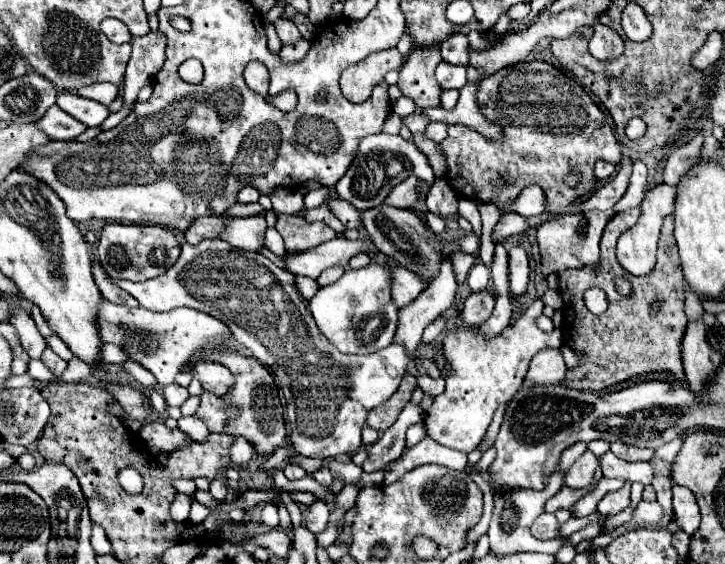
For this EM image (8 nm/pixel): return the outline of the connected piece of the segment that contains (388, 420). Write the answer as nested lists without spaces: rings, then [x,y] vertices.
[[[404,374],[400,388],[392,394],[390,400],[386,400],[384,404],[380,404],[374,410],[370,410],[366,424],[379,433],[386,431],[392,426],[392,422],[396,422],[400,410],[410,402],[410,396],[412,396],[414,388],[416,388],[416,378],[410,376],[410,374]]]

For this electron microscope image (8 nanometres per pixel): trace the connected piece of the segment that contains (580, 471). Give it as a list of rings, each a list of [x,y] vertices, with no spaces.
[[[586,450],[566,472],[566,486],[570,486],[570,488],[588,486],[592,482],[596,468],[598,468],[598,458],[590,450]]]

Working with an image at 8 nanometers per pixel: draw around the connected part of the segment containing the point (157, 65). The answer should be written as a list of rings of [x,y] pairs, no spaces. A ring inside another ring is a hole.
[[[150,30],[148,34],[132,40],[132,56],[124,78],[124,102],[136,102],[136,96],[144,84],[150,84],[164,64],[166,38],[160,30]]]

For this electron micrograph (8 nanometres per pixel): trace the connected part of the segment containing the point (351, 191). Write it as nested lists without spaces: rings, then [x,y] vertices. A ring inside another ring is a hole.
[[[374,134],[366,136],[360,142],[358,154],[352,162],[352,166],[346,170],[346,174],[336,182],[336,192],[342,200],[350,202],[356,210],[364,212],[370,208],[376,208],[384,202],[384,198],[392,192],[394,186],[398,186],[408,176],[418,176],[420,180],[426,180],[432,184],[436,180],[426,156],[418,152],[418,148],[412,142],[406,142],[402,136],[390,136],[390,134]]]

